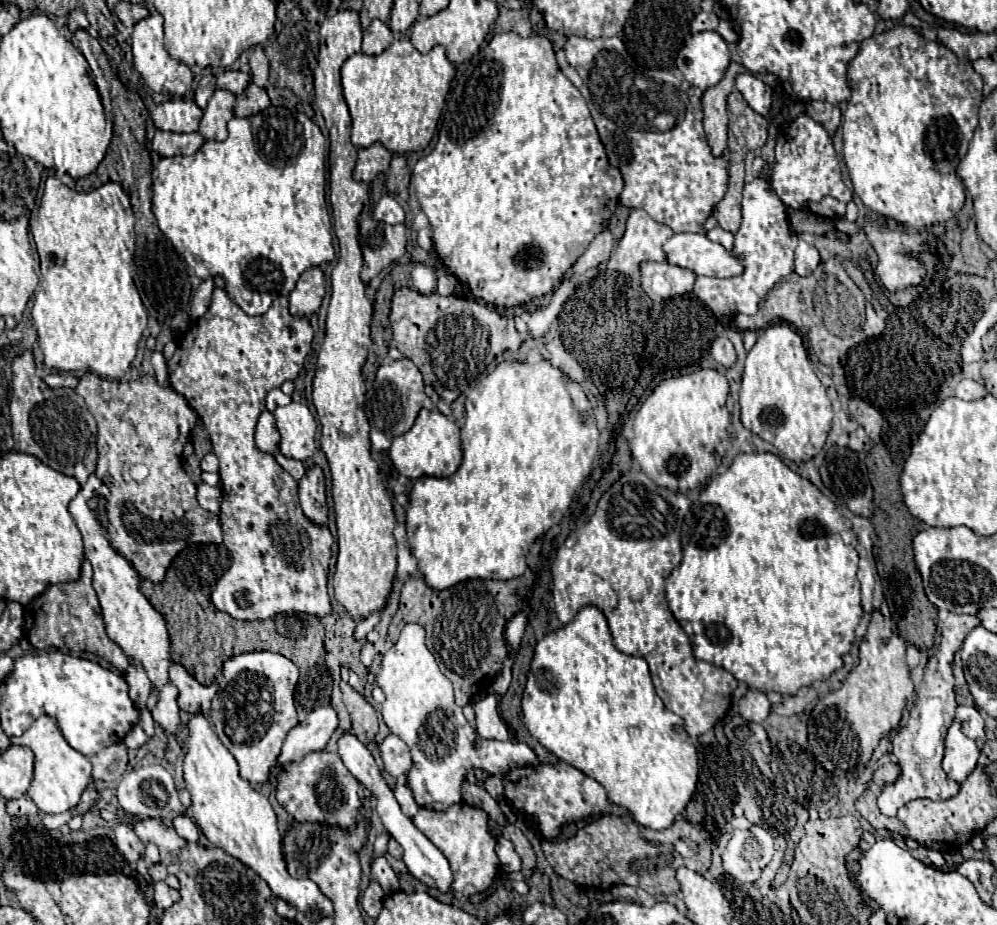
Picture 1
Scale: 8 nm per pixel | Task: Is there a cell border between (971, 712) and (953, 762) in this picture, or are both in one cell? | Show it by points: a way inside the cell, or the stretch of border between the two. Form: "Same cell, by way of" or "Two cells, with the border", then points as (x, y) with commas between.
Two cells, with the border (955, 721), (960, 722), (963, 732), (969, 738), (973, 738), (973, 740), (979, 741)

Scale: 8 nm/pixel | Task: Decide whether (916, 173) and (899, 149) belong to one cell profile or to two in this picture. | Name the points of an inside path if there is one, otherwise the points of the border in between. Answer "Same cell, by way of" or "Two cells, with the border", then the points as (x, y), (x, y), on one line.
Same cell, by way of (907, 162)

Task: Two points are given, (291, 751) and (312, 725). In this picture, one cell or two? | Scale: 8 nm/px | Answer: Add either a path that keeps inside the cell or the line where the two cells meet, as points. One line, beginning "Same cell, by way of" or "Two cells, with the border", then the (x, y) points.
Same cell, by way of (299, 738)

